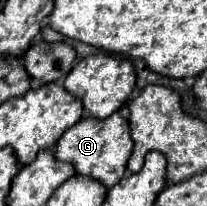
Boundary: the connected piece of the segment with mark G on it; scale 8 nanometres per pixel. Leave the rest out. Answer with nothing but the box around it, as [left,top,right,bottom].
[54,113,132,189]

